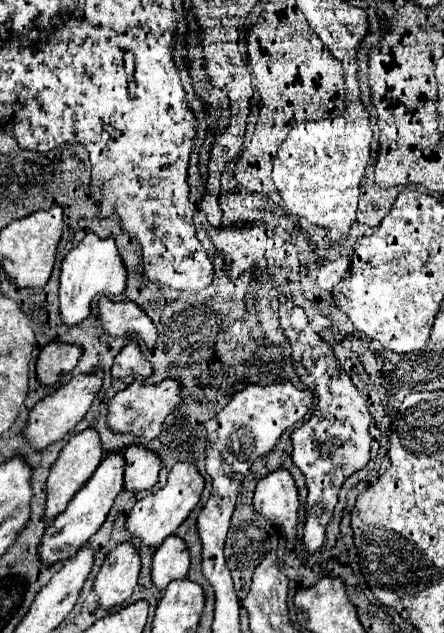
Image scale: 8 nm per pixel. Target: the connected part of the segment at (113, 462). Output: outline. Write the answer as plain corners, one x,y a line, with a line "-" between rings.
110,454
106,456
98,470
92,474
92,478
84,484
84,488
80,488
78,494
74,494
74,498
68,502
68,508
56,516
56,520
44,530
44,536
40,540
38,546
38,556
40,562
44,566
52,566
56,562
66,562
72,556
76,556
76,552
100,530
100,526
104,524
114,498
122,492
122,482
124,482
124,460
122,454

